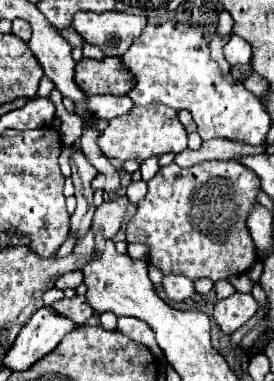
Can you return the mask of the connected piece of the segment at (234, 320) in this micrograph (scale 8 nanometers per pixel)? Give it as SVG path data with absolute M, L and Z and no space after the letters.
M234 292L230 298L218 300L214 306L214 320L224 334L236 332L258 312L258 302L250 294Z

